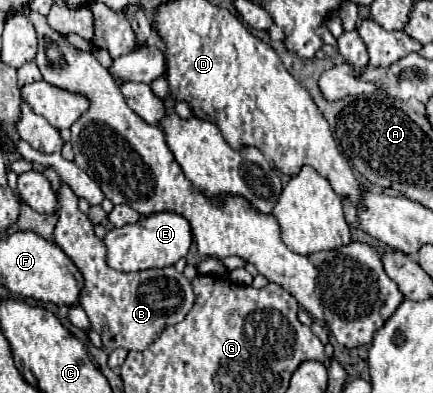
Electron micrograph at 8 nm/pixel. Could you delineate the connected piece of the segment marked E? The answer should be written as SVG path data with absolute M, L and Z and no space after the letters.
M154 213L148 215L142 223L124 225L120 229L108 231L104 237L108 247L108 265L116 271L142 271L142 269L156 269L156 267L170 267L180 257L186 257L192 245L192 227L190 223L178 213Z

